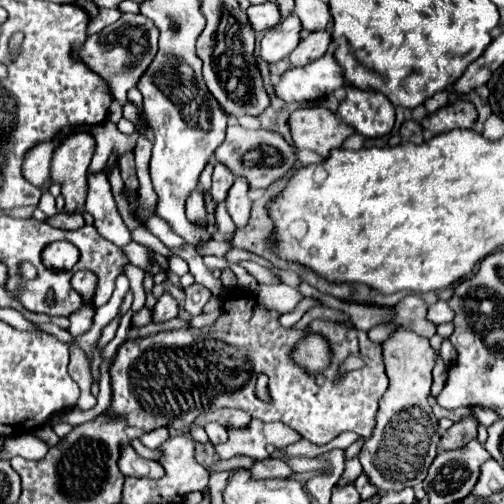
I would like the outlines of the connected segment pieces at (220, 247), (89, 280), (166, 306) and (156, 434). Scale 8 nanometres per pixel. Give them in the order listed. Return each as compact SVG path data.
M210 238L204 242L204 246L196 246L196 250L200 256L220 256L222 258L224 252L230 250L230 246L226 242L216 242Z
M76 272L72 276L72 286L86 298L90 298L94 294L94 288L96 288L96 276L92 272Z
M162 294L154 306L154 322L166 322L178 314L178 302L170 294Z
M156 428L156 430L152 430L152 432L148 432L148 434L144 434L142 438L140 438L140 442L146 446L146 448L158 448L160 444L164 444L164 441L169 437L168 428Z

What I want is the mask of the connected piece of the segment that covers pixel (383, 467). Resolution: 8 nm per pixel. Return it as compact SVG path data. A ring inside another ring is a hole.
M400 328L382 344L382 354L390 386L380 400L378 424L372 438L368 438L362 446L360 462L368 480L380 492L388 492L420 484L428 472L430 462L436 456L440 440L440 436L436 434L438 420L428 404L428 394L438 352L426 338L420 338L412 330Z

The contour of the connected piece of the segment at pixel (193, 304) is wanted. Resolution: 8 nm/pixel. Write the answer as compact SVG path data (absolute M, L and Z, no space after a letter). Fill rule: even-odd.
M192 284L192 286L184 288L184 292L186 292L186 304L184 304L184 308L192 316L202 314L206 302L212 298L212 292L208 288L204 288L202 284Z

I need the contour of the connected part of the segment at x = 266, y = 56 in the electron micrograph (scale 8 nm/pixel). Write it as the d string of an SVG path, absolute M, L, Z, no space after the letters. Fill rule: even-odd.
M292 14L280 24L276 24L272 30L268 30L260 40L260 58L268 64L274 64L286 56L298 46L300 42L300 20Z

